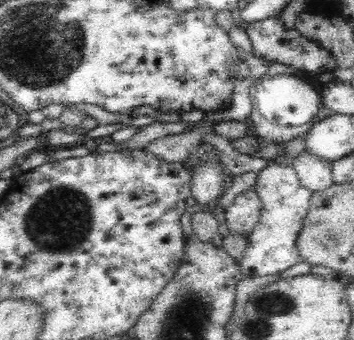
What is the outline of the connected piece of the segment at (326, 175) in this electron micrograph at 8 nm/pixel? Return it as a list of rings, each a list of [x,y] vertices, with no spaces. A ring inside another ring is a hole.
[[[306,150],[291,158],[290,164],[295,168],[300,183],[312,193],[320,192],[334,184],[332,165],[316,156],[312,157]]]

